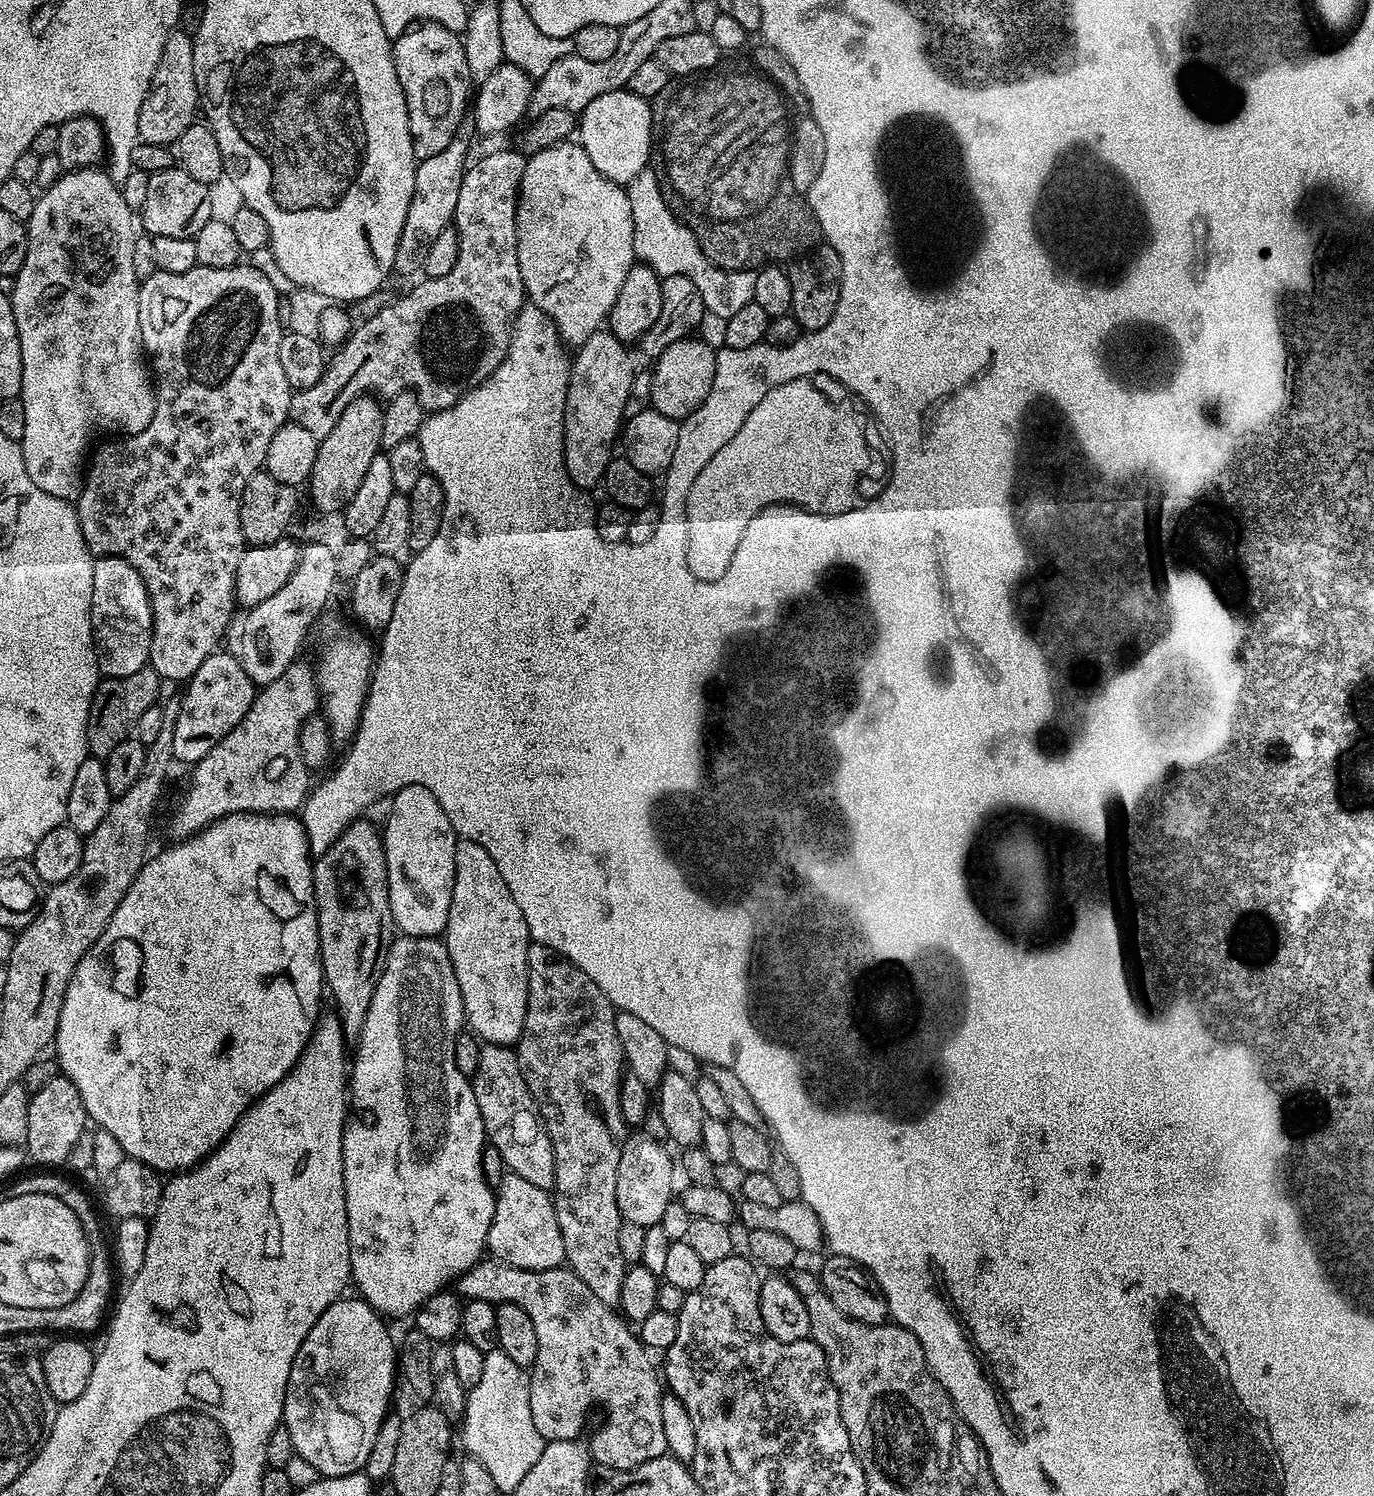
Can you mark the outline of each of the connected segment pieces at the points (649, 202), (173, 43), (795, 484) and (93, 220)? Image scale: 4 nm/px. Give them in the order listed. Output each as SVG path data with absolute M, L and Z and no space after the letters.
M655 171L639 172L626 186L626 191L630 214L634 218L634 250L637 254L648 252L646 262L661 278L685 276L691 280L712 280L712 276L720 276L720 268L708 261L687 224L672 213L672 208L660 189L659 175Z
M174 30L166 38L166 46L162 46L162 58L158 58L158 70L154 70L148 96L142 102L142 110L138 114L138 130L141 141L145 144L175 145L182 130L189 128L197 119L201 103L200 90L196 85L198 61L194 58L192 42L193 37Z
M808 378L786 380L782 386L770 388L766 395L760 397L758 406L754 406L754 410L750 410L750 414L744 415L742 426L738 426L734 438L730 438L730 442L726 442L726 446L722 446L722 450L718 450L718 454L714 454L710 458L710 462L706 462L706 466L702 466L702 474L698 474L698 478L694 478L694 486L690 486L690 494L686 498L686 522L688 523L686 562L688 563L688 572L694 574L694 578L714 582L720 580L722 574L726 574L726 570L730 570L734 550L738 550L738 542L742 542L742 534L746 534L746 526L750 526L750 522L763 508L768 508L772 504L794 504L797 508L805 508L808 512L817 512L823 516L837 516L853 507L855 500L852 499L856 496L856 483L859 482L860 475L868 468L868 440L864 437L859 422L854 417L847 416L842 409L835 408L810 381L811 379Z
M100 166L65 171L49 188L43 189L35 199L33 214L26 223L28 229L26 262L22 262L22 270L18 270L15 274L14 290L10 297L14 310L14 322L18 326L18 338L22 346L22 390L18 399L26 410L26 434L20 441L20 448L24 451L26 474L30 474L30 479L33 480L34 486L38 486L38 490L46 490L46 494L54 494L54 498L75 502L84 488L86 461L93 447L92 440L99 441L104 437L137 436L142 430L146 430L146 426L150 426L150 418L154 418L156 390L142 342L142 326L138 322L141 281L137 280L134 274L134 242L138 232L137 229L132 229L134 209L126 206L126 198L122 198L120 185L113 182L112 177Z

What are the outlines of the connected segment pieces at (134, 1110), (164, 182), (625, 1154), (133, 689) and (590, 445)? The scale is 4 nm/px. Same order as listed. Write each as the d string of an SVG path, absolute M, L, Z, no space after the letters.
M250 812L230 814L229 816L223 816L221 820L215 820L208 828L203 828L197 836L189 836L187 840L181 840L168 847L172 848L158 853L153 860L152 857L145 859L140 872L137 873L133 880L133 884L126 890L125 897L118 904L118 908L114 910L114 918L110 918L106 930L98 938L98 942L94 942L94 946L85 954L82 962L78 962L78 966L70 978L70 986L66 990L66 998L62 1002L62 1014L58 1018L58 1030L56 1031L56 1039L54 1041L54 1059L59 1071L67 1076L70 1082L74 1082L74 1086L84 1103L87 1119L91 1123L93 1120L93 1125L96 1128L110 1130L110 1134L114 1134L114 1138L118 1141L118 1146L122 1146L127 1159L142 1162L146 1166L150 1166L157 1174L186 1172L189 1168L195 1168L200 1161L207 1160L208 1155L232 1133L234 1126L244 1117L246 1109L256 1100L259 1100L260 1097L266 1095L274 1085L282 1082L282 1078L286 1078L288 1071L300 1061L300 1056L304 1053L305 1048L308 1047L308 1040L315 1032L317 1023L322 1015L320 999L325 999L326 996L324 967L320 961L320 939L318 938L318 918L316 917L314 878L312 877L314 857L310 849L308 849L308 839L306 838L306 830L303 823L295 815L253 814Z
M179 166L170 170L151 173L148 177L150 187L146 189L146 202L139 209L138 220L144 223L143 231L147 235L162 238L195 238L198 230L213 219L212 200L208 197L209 185L198 182L198 178L190 178Z
M637 1132L621 1143L615 1194L623 1221L644 1227L659 1223L666 1206L672 1201L676 1168L673 1157L671 1160L664 1147L666 1146L661 1141L649 1138L643 1132Z
M150 666L134 674L101 679L90 702L90 714L86 726L89 753L93 757L103 758L110 754L110 750L115 750L122 742L129 740L138 726L138 718L142 718L146 710L157 707L161 699L160 687L162 687L160 675Z
M601 330L590 334L586 342L579 345L577 352L571 357L568 374L568 393L566 394L566 410L564 411L564 469L570 474L572 481L579 488L591 490L599 485L606 474L606 466L614 459L612 447L617 447L618 437L625 423L623 411L626 398L630 395L631 382L634 375L632 360L628 357L625 341L614 338L614 334Z

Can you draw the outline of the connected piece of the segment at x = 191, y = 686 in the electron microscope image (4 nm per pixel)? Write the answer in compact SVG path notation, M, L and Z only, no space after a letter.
M224 651L213 652L206 662L202 662L202 666L198 666L191 680L187 681L185 688L188 689L184 696L179 697L180 713L174 731L174 754L180 764L195 766L199 760L206 758L206 754L210 754L210 750L214 750L214 746L218 746L218 742L222 742L222 738L226 738L226 734L230 734L230 730L234 730L234 726L246 718L246 712L256 698L257 685L252 683L250 674L246 674L239 655L232 653L231 656Z

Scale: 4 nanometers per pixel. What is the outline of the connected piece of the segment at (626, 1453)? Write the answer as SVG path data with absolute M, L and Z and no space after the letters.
M482 1258L455 1281L454 1288L465 1301L513 1304L522 1306L522 1310L530 1314L530 1322L534 1322L538 1334L538 1358L530 1369L530 1409L534 1424L545 1441L577 1439L588 1411L600 1407L604 1411L604 1421L590 1439L592 1459L597 1465L605 1464L608 1467L605 1469L628 1472L668 1452L666 1434L662 1430L662 1376L657 1365L656 1368L652 1365L649 1349L640 1343L639 1335L629 1327L623 1315L607 1308L571 1268L522 1270L501 1264L495 1258Z

